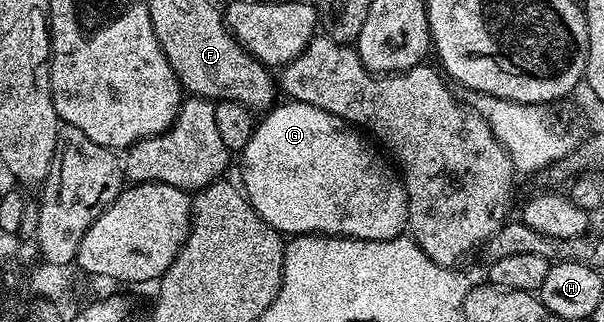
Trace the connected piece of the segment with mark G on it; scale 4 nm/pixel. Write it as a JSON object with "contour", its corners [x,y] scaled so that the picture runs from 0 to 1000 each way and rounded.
{"contour":[[[500,317],[474,320],[460,320],[437,357],[444,357],[437,373],[430,370],[424,382],[419,429],[412,429],[412,453],[406,453],[399,475],[399,494],[402,494],[402,571],[399,568],[399,584],[416,637],[425,652],[425,665],[432,665],[432,677],[439,677],[439,689],[445,689],[445,702],[452,702],[465,727],[583,733],[586,745],[649,745],[652,733],[669,730],[675,717],[674,593],[667,584],[666,556],[657,543],[656,525],[652,519],[647,525],[634,500],[636,475],[589,388],[558,366],[550,348],[540,348],[525,329],[512,329]]]}

